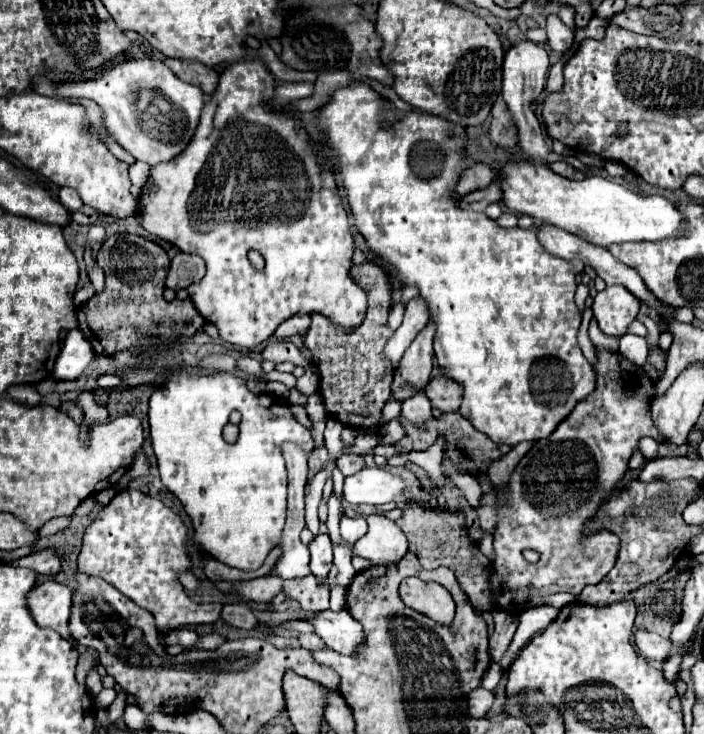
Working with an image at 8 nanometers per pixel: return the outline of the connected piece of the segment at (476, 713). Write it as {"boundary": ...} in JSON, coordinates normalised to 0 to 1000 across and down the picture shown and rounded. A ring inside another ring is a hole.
{"boundary":[[[676,937],[670,940],[670,946],[665,948],[665,973],[673,978],[685,978],[693,973],[696,962],[702,959],[702,943],[690,940],[690,937]]]}

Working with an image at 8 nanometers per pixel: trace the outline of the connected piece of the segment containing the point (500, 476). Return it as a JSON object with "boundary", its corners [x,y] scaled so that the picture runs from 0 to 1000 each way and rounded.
{"boundary":[[[739,602],[739,605],[727,608],[722,619],[716,619],[716,621],[710,621],[707,627],[696,629],[690,646],[693,646],[693,651],[699,654],[702,665],[710,668],[710,665],[716,662],[716,657],[719,657],[722,649],[727,646],[724,640],[730,640],[730,635],[739,629],[739,624],[750,616],[750,608],[753,608],[753,602]]]}

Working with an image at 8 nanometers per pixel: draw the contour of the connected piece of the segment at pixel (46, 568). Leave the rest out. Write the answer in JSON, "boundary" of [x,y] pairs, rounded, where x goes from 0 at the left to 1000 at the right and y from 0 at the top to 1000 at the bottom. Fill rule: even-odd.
{"boundary":[[[65,747],[65,749],[54,749],[37,760],[28,760],[23,768],[37,771],[60,785],[80,785],[88,777],[88,757],[77,747]]]}

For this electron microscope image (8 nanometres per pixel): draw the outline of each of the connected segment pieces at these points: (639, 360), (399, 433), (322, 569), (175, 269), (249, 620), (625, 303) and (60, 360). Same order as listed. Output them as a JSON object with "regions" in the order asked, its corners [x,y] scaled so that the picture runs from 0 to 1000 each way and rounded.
{"regions":[[[[889,455],[879,463],[879,482],[889,490],[912,499],[920,484],[920,470],[915,459]]],[[[565,569],[548,575],[543,580],[543,586],[537,589],[537,605],[563,605],[568,602],[571,597],[577,597],[577,589],[571,583],[571,578],[565,575]]],[[[452,728],[443,738],[440,738],[440,777],[443,782],[457,790],[466,785],[469,774],[472,774],[472,738],[466,728]]],[[[253,343],[241,357],[241,368],[239,368],[239,376],[236,376],[236,390],[241,395],[253,398],[253,395],[261,395],[270,387],[287,381],[290,373],[293,373],[293,360],[284,349]]],[[[318,823],[313,842],[327,853],[338,853],[347,858],[355,858],[364,850],[364,839],[358,837],[358,831],[352,826],[338,826],[338,823]]],[[[861,390],[844,403],[841,425],[858,455],[884,458],[892,441],[903,433],[909,409],[884,390]]],[[[105,447],[97,452],[91,471],[80,488],[80,499],[77,499],[77,512],[82,518],[108,518],[128,493],[134,493],[136,480],[128,471],[128,466],[122,466],[119,455]]]]}

